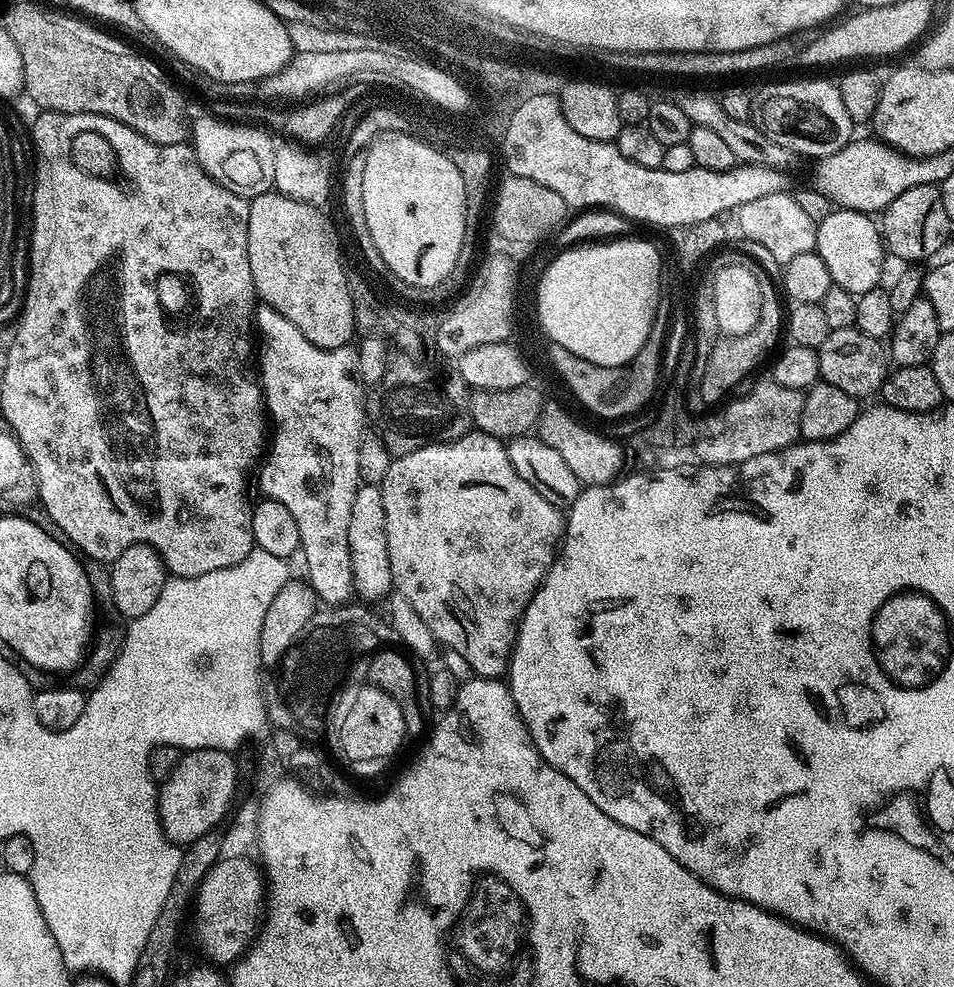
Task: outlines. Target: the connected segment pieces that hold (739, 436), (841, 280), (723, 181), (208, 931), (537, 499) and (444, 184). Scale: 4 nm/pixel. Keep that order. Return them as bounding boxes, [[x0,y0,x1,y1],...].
[[700,378,804,466],[815,207,886,297],[502,95,789,230],[194,857,266,966],[379,430,566,678],[359,134,464,289]]

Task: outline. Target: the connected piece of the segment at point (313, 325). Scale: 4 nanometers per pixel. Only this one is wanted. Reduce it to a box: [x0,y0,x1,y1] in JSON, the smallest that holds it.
[248,190,356,348]

